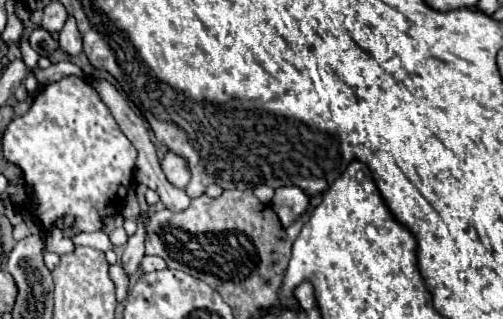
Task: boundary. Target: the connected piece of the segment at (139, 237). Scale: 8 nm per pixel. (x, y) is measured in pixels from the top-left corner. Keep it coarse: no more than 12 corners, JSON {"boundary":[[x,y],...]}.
{"boundary":[[148,215],[126,243],[120,259],[128,277],[134,277],[144,257]]}

